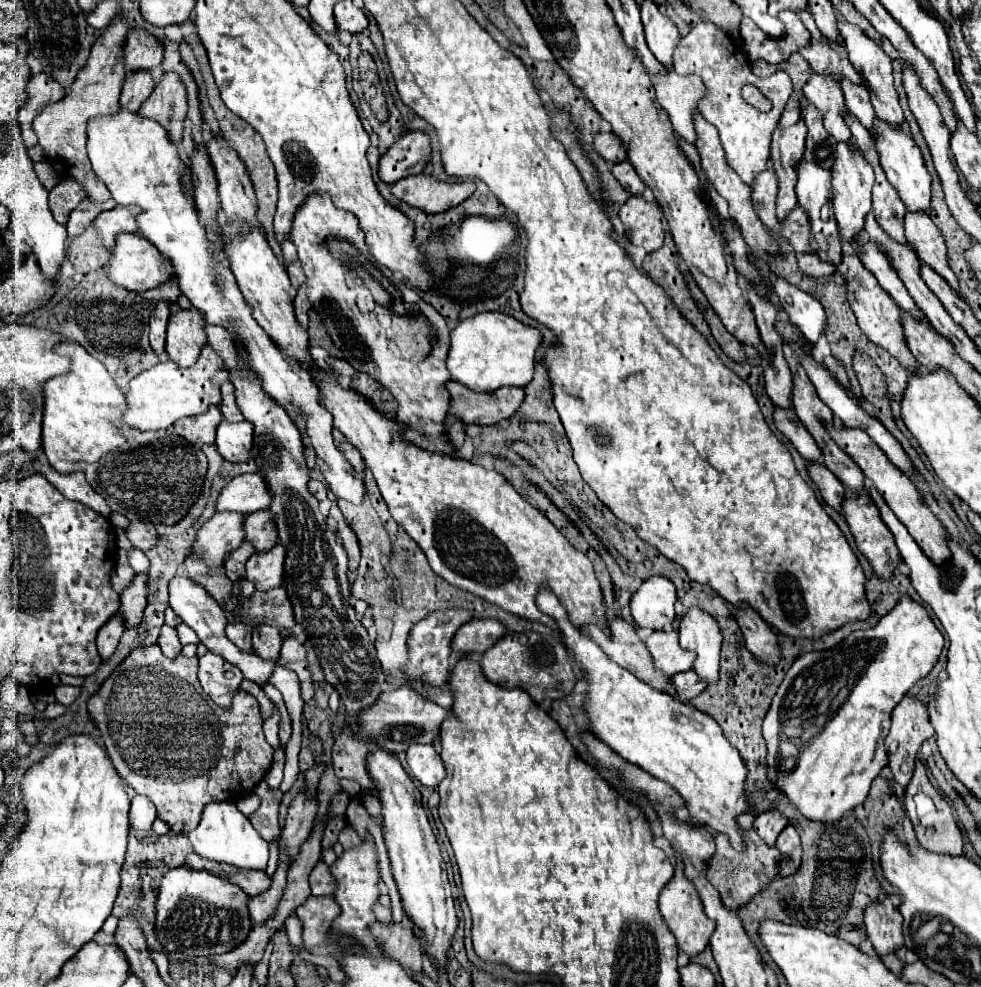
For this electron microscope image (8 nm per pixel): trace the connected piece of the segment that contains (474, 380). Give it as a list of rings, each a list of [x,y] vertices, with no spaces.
[[[477,313],[457,323],[451,331],[447,369],[451,379],[471,391],[497,391],[497,387],[525,387],[533,379],[535,349],[541,343],[539,329],[499,313]]]

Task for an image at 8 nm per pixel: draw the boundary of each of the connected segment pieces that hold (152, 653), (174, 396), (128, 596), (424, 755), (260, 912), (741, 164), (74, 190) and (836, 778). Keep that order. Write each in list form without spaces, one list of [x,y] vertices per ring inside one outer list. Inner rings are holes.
[[[159,645],[133,649],[103,681],[99,691],[91,695],[87,707],[99,727],[101,741],[105,743],[115,769],[139,795],[145,795],[155,803],[157,817],[179,835],[187,835],[197,827],[207,803],[239,801],[249,795],[257,783],[265,779],[273,763],[273,747],[265,739],[257,699],[239,691],[239,707],[217,707],[217,703],[201,691],[197,681],[197,657],[179,653],[175,659],[169,659]]]
[[[203,347],[199,361],[193,367],[179,367],[173,361],[161,361],[159,365],[143,371],[135,379],[131,379],[127,397],[127,409],[123,413],[123,425],[139,431],[159,431],[171,427],[177,419],[187,415],[201,415],[209,409],[209,405],[221,403],[219,387],[229,379],[221,359],[215,355],[211,347]]]
[[[145,573],[135,575],[133,583],[121,593],[121,613],[127,625],[139,623],[145,609]]]
[[[411,745],[407,749],[407,763],[413,777],[425,787],[437,787],[445,777],[443,763],[433,745]]]
[[[281,855],[279,857],[279,867],[277,867],[277,871],[273,875],[271,887],[267,891],[259,893],[257,897],[249,897],[247,907],[249,907],[249,917],[251,917],[253,923],[265,923],[271,917],[271,913],[275,911],[277,901],[283,895],[285,877],[287,877],[287,857]]]
[[[699,21],[683,39],[681,45],[675,51],[673,57],[673,69],[677,75],[697,75],[707,85],[707,95],[701,99],[701,115],[717,127],[721,145],[725,149],[725,157],[731,169],[737,171],[737,175],[747,183],[753,185],[753,179],[757,173],[765,171],[765,165],[769,161],[769,145],[771,135],[779,123],[781,111],[791,95],[791,79],[785,71],[777,69],[769,77],[757,77],[749,69],[749,59],[745,51],[715,23]],[[751,83],[755,87],[767,87],[767,91],[761,91],[771,103],[771,111],[763,113],[751,105],[747,105],[741,97],[741,89]]]
[[[63,179],[59,185],[55,185],[49,191],[49,205],[51,205],[51,213],[53,213],[55,221],[61,225],[67,225],[69,213],[79,205],[81,199],[83,199],[83,195],[81,195],[79,183]]]
[[[903,597],[875,627],[853,631],[837,647],[811,651],[795,659],[779,685],[771,709],[763,719],[763,739],[767,741],[767,779],[781,789],[789,803],[809,821],[835,823],[853,807],[861,805],[871,781],[887,765],[883,739],[887,737],[891,711],[905,693],[925,677],[943,651],[943,635],[929,613],[911,597]],[[783,721],[799,723],[797,729],[783,733]]]

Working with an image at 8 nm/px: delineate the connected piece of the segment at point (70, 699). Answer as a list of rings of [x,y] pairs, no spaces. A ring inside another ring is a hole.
[[[62,685],[55,689],[54,695],[58,703],[69,706],[71,705],[81,693],[80,687]]]

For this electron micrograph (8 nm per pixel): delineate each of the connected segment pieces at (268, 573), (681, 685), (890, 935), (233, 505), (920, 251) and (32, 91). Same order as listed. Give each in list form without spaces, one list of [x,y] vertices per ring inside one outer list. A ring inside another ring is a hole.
[[[275,545],[271,551],[261,555],[251,555],[247,561],[247,579],[255,585],[257,591],[269,591],[281,585],[283,581],[283,559],[285,549]]]
[[[685,671],[685,673],[673,675],[669,683],[671,683],[671,687],[675,687],[677,699],[681,703],[689,703],[693,697],[697,697],[705,689],[705,683],[697,677],[695,671]]]
[[[887,895],[883,901],[875,901],[865,909],[867,939],[881,959],[903,947],[899,903],[901,899],[897,895]]]
[[[247,473],[235,477],[231,483],[227,483],[219,497],[217,497],[217,513],[239,513],[249,515],[259,509],[267,509],[271,503],[271,495],[267,491],[265,481],[259,473]]]
[[[923,211],[905,213],[905,237],[907,237],[907,243],[915,249],[917,257],[925,265],[933,267],[933,271],[939,273],[957,291],[957,277],[947,265],[945,241],[927,213]]]
[[[39,73],[39,75],[33,75],[29,79],[29,87],[27,87],[27,103],[25,107],[21,107],[19,115],[17,115],[17,123],[19,123],[19,129],[21,129],[21,135],[23,135],[23,141],[27,147],[33,147],[37,145],[37,135],[33,133],[33,119],[51,103],[57,103],[59,99],[65,97],[65,89],[53,81],[51,77],[47,77],[45,73]]]

